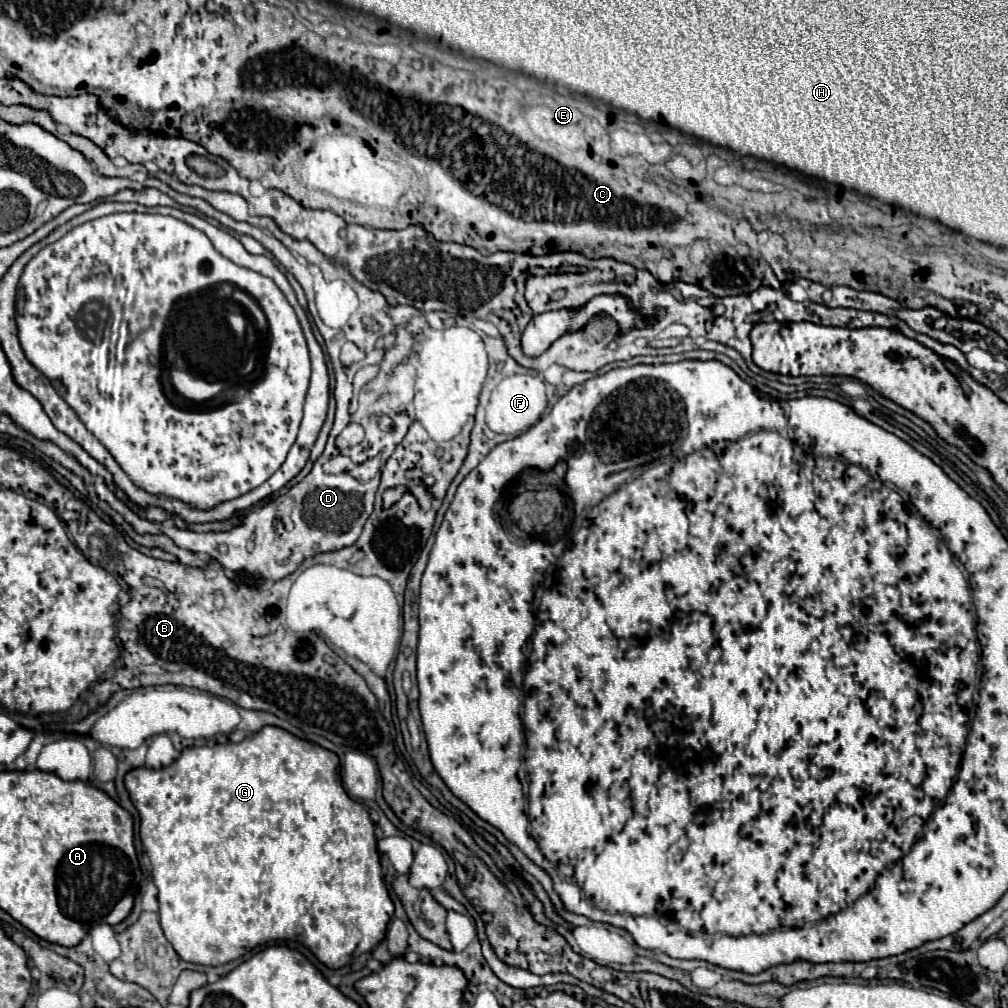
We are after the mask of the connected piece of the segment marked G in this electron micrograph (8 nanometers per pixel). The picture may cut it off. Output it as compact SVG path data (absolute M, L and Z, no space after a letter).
M269 725L239 743L227 741L223 745L217 743L211 747L185 747L181 755L163 769L131 769L125 775L125 787L141 817L139 837L151 861L151 875L157 887L161 927L167 941L173 945L175 953L181 959L201 965L223 965L243 957L257 945L265 945L271 941L299 941L307 945L321 963L331 969L339 969L347 965L353 957L371 951L383 941L387 923L393 917L393 901L387 893L379 867L375 827L369 819L369 813L345 793L339 775L339 757L333 751L323 749L311 741L299 739L281 727Z

